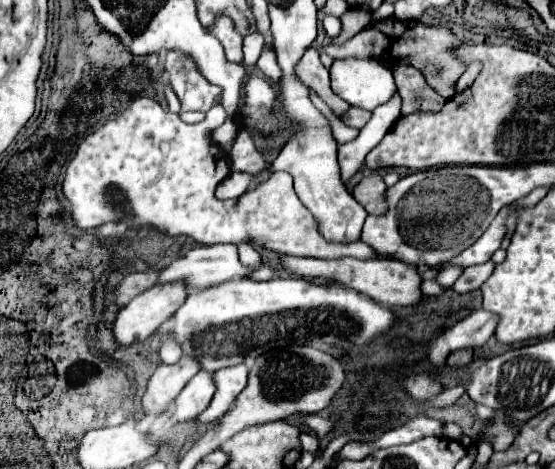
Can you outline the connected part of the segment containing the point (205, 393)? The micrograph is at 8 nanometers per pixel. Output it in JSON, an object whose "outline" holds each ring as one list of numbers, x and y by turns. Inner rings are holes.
{"outline":[[198,371,174,399,174,415,172,415,174,421,184,423,196,419,208,407,212,395,214,395,212,373]]}

